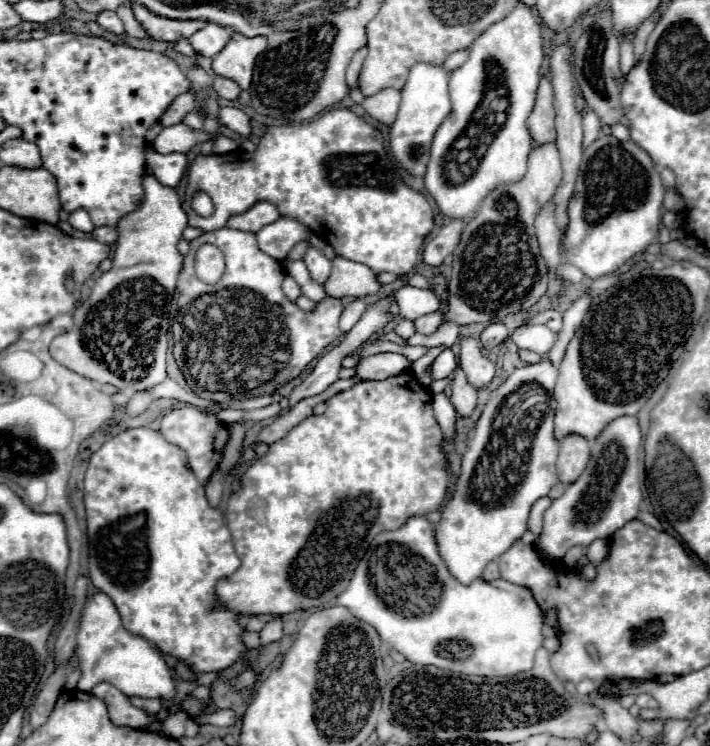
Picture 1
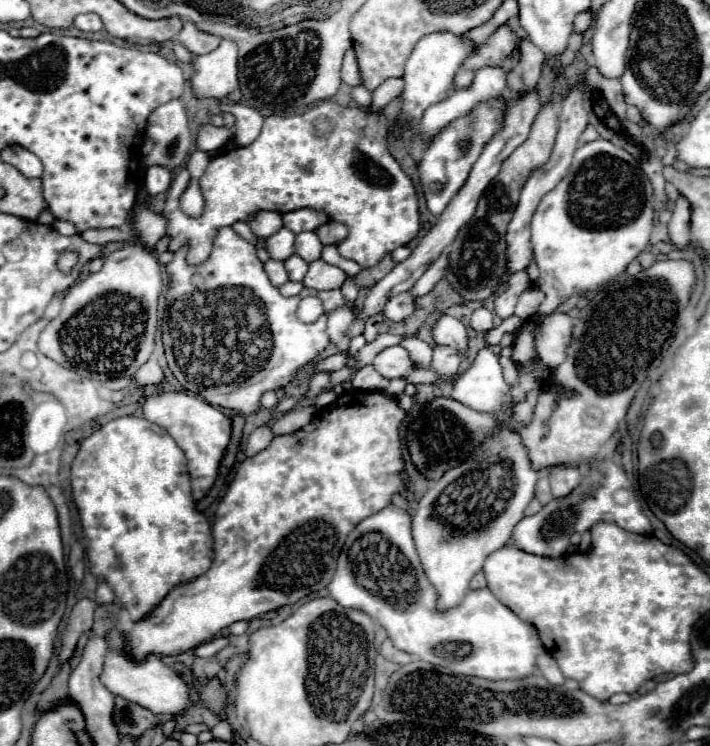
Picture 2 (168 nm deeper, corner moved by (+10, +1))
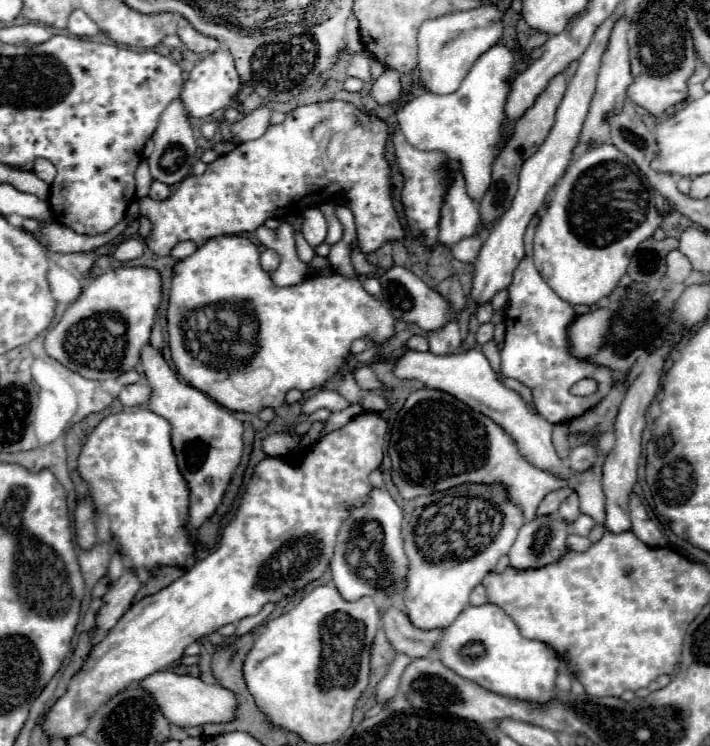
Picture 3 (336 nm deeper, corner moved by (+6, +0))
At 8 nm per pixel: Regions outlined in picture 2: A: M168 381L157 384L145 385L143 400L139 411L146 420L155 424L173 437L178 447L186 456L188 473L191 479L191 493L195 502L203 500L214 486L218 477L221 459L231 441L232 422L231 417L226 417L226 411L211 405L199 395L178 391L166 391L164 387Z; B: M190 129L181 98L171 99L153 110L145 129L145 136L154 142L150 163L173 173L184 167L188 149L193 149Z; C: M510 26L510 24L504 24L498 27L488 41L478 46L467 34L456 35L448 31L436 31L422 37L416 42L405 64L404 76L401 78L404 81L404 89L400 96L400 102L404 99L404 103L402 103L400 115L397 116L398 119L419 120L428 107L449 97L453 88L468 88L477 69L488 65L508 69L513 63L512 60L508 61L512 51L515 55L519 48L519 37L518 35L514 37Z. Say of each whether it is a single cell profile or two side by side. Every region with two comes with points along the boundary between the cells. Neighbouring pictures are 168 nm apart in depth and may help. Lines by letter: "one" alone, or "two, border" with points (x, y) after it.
A: one
B: one
C: two, border (477, 46), (455, 72), (452, 83), (453, 87)

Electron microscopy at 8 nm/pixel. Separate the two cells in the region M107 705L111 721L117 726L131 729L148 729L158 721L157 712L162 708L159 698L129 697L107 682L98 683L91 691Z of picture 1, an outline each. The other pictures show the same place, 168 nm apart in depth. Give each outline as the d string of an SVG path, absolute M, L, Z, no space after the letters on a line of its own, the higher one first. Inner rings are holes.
M107 682L98 683L92 688L91 694L103 700L109 710L111 721L117 726L148 729L158 721L157 714L136 708L129 702L129 696Z
M129 697L129 702L147 713L157 714L162 708L162 702L159 698Z

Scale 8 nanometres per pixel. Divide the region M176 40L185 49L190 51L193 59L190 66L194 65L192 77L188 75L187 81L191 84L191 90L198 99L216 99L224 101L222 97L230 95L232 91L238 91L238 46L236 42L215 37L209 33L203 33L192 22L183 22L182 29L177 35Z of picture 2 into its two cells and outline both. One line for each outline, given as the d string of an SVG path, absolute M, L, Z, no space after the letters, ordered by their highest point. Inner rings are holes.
M186 21L183 22L182 29L176 40L195 57L211 53L212 50L217 49L217 46L220 45L221 37L203 33L194 23Z
M221 39L220 45L211 53L193 57L190 66L194 65L194 73L192 77L188 75L187 81L191 84L191 90L198 99L216 99L224 101L222 97L230 95L232 91L238 91L238 46L236 42Z

